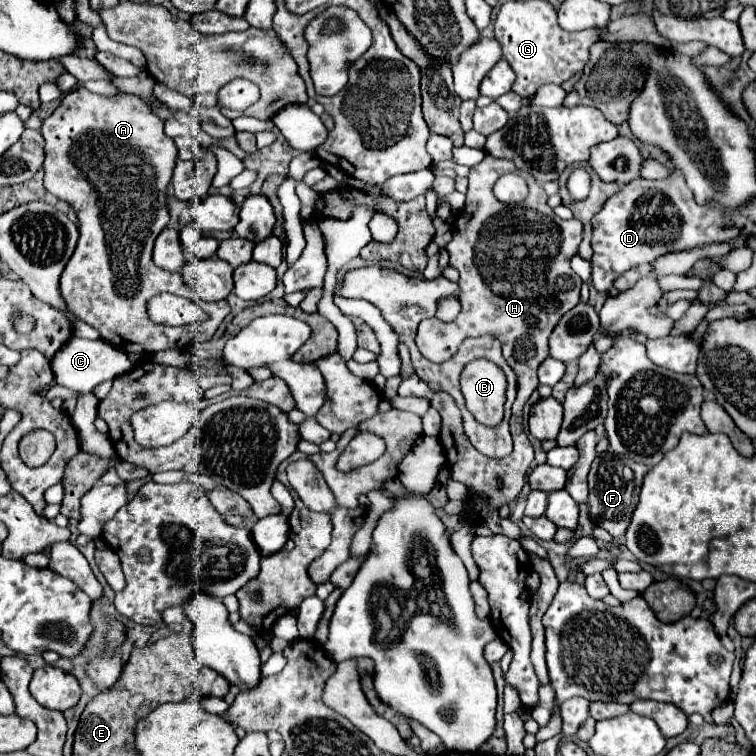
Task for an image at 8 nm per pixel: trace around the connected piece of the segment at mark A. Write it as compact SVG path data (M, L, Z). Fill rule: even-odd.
M86 87L72 89L60 103L60 107L44 119L42 135L46 141L44 161L44 187L48 193L62 201L68 201L80 219L80 239L74 255L66 263L60 277L60 295L68 309L82 321L90 323L104 341L126 353L156 353L164 349L184 347L188 341L208 341L230 313L228 301L206 303L192 293L182 281L180 273L170 273L154 265L152 247L160 231L166 227L170 215L166 207L166 189L172 179L176 163L176 145L164 133L164 121L152 113L152 109L138 97L122 93L114 99L90 93ZM158 293L174 293L198 303L210 317L204 321L204 329L166 331L164 325L154 325L146 313L148 299Z

